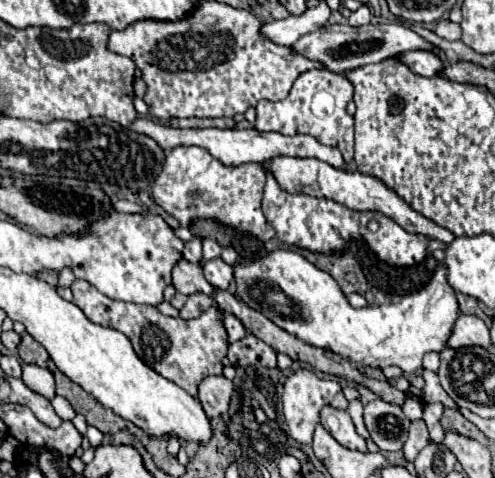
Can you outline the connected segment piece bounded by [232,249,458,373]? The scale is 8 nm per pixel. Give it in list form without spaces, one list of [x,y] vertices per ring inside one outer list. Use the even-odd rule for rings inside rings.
[[[274,249],[250,263],[238,259],[232,267],[236,295],[248,307],[260,311],[304,343],[330,349],[358,367],[384,369],[388,365],[398,365],[404,373],[414,373],[422,367],[424,353],[440,353],[446,347],[458,317],[458,301],[454,289],[446,281],[446,269],[442,265],[420,291],[404,295],[400,303],[364,309],[354,309],[328,273],[290,249]]]

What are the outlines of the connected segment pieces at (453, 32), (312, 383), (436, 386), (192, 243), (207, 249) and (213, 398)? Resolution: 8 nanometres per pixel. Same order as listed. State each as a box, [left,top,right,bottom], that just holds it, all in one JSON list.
[[434,19,462,41],[282,369,340,443],[422,369,458,409],[182,237,202,261],[202,239,222,261],[198,375,232,417]]

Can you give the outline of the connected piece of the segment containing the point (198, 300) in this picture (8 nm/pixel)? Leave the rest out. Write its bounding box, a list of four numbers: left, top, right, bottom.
[180,293,214,319]

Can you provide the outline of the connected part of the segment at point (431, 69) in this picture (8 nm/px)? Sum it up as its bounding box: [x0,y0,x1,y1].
[400,51,444,77]

